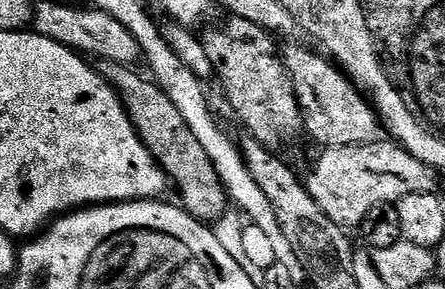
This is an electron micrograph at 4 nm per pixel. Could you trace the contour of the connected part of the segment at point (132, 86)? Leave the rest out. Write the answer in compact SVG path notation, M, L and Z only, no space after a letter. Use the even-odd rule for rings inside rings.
M100 60L98 64L100 75L120 95L126 114L134 130L140 135L140 140L146 146L146 150L150 150L150 154L168 177L171 187L173 189L176 187L176 192L180 195L179 207L190 213L196 220L217 221L224 215L230 201L218 178L218 170L214 170L214 162L210 162L206 150L202 150L198 138L194 138L190 126L186 126L182 114L178 114L174 102L166 98L166 94L156 85L155 80L147 75L139 76L136 70L135 67L115 64L109 60Z

